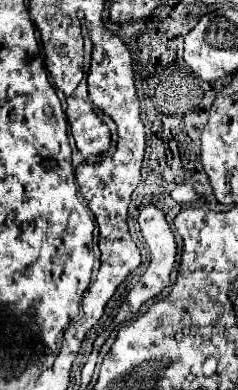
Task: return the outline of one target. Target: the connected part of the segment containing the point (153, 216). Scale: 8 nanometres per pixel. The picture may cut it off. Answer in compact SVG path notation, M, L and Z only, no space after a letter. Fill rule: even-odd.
M150 204L150 206L144 206L144 208L140 210L138 222L140 222L140 228L142 228L142 236L144 236L148 248L150 248L152 260L150 260L148 270L142 274L140 282L130 290L130 294L128 294L126 300L124 300L124 304L126 304L134 314L140 310L140 306L142 306L146 300L158 296L158 294L170 284L170 272L172 272L172 268L174 268L174 258L176 258L174 234L172 234L172 230L170 230L170 226L168 226L168 222L166 222L166 218L164 218L164 212L162 212L160 208L156 208L156 206L152 206L152 204Z

